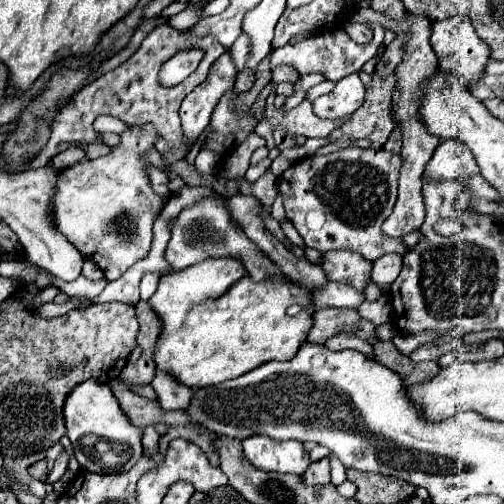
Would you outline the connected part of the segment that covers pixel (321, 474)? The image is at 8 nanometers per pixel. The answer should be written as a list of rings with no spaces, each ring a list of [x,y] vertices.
[[[329,457],[317,461],[317,463],[311,463],[311,467],[303,473],[303,481],[307,485],[325,485],[331,481],[329,477],[329,471],[331,471],[331,465],[329,465]]]

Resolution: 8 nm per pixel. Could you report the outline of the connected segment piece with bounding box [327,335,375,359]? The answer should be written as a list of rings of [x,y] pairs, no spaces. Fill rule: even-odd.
[[[337,335],[335,339],[331,339],[331,343],[327,343],[329,349],[333,351],[341,351],[341,349],[355,349],[363,355],[367,355],[369,359],[375,359],[375,351],[373,351],[373,345],[359,339],[357,335]]]

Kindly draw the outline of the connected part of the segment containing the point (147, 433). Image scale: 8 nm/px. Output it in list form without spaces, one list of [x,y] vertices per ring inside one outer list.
[[[145,427],[143,429],[143,447],[145,447],[145,453],[155,453],[157,449],[157,441],[159,441],[159,433],[155,431],[155,427]]]

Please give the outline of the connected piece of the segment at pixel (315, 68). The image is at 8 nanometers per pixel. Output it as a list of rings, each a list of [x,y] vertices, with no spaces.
[[[367,23],[367,27],[373,31],[373,41],[367,45],[357,45],[351,41],[351,37],[345,31],[327,31],[317,37],[309,37],[297,45],[285,45],[273,51],[271,55],[271,67],[275,65],[293,65],[297,71],[303,73],[321,73],[327,81],[339,81],[349,73],[361,71],[361,67],[376,55],[377,47],[383,43],[385,29],[379,23]]]

